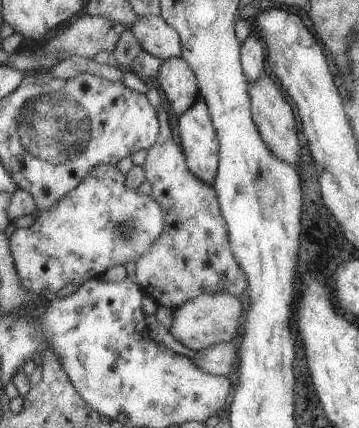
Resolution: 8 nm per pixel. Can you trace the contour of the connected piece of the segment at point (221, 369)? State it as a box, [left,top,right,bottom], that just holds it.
[191,343,237,376]

